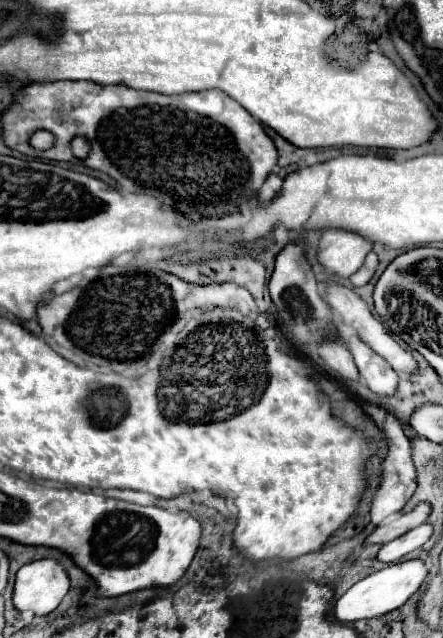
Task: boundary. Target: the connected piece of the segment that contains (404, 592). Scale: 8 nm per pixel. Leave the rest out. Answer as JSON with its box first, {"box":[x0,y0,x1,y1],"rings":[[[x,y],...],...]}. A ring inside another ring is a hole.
{"box":[333,560,427,622],"rings":[[[405,560],[405,562],[395,562],[385,566],[383,570],[369,574],[367,578],[359,580],[357,584],[353,584],[337,602],[333,608],[333,616],[339,622],[355,622],[355,620],[363,620],[363,618],[377,618],[383,616],[399,606],[403,606],[419,588],[421,584],[427,580],[427,566],[421,560]]]}

